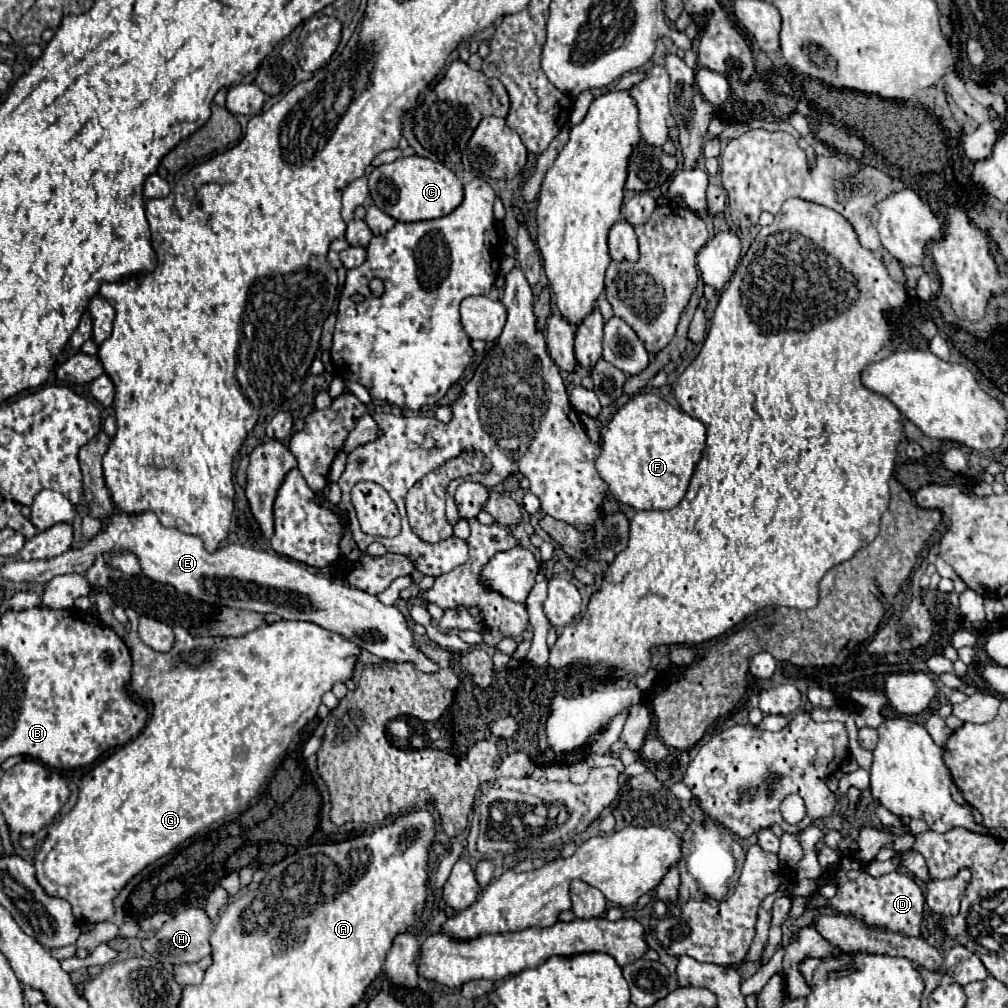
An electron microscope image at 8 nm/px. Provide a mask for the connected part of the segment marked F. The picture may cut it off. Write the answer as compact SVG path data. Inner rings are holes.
M636 394L606 426L596 470L622 504L634 510L670 510L684 498L704 446L706 428L700 420L656 394Z

